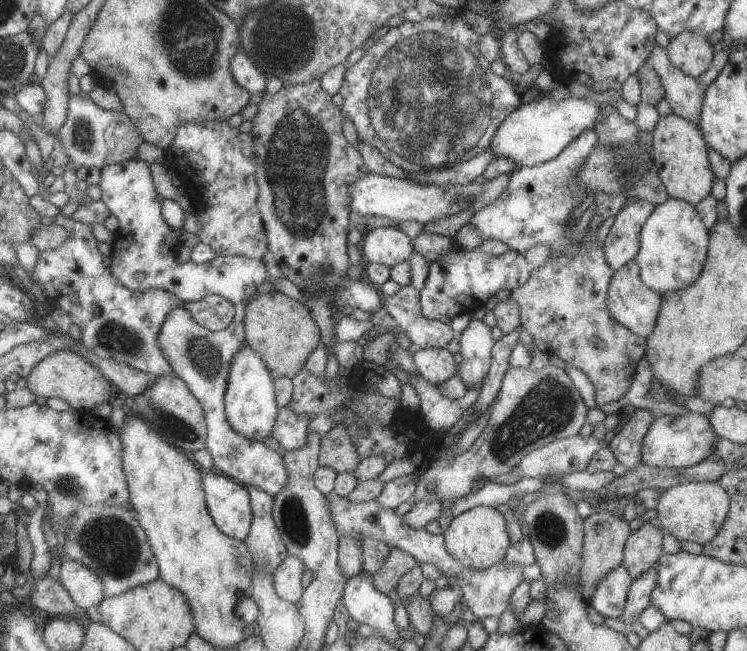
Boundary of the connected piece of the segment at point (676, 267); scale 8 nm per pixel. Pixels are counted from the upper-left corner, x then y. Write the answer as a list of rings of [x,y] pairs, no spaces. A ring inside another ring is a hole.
[[[669,197],[655,205],[642,224],[639,250],[634,258],[643,284],[662,295],[692,283],[705,262],[708,236],[709,231],[692,204]]]

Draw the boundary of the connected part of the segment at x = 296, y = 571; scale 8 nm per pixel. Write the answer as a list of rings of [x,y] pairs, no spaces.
[[[287,555],[272,572],[272,581],[277,596],[288,603],[295,604],[302,595],[301,572],[304,564],[293,555]]]

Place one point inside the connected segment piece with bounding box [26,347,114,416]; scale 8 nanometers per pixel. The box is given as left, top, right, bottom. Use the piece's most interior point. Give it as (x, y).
(64, 374)

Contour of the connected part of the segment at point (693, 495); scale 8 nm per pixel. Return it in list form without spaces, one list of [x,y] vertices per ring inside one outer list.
[[[716,481],[688,482],[660,491],[654,511],[664,532],[678,541],[689,540],[704,545],[721,528],[728,513],[729,499]]]

